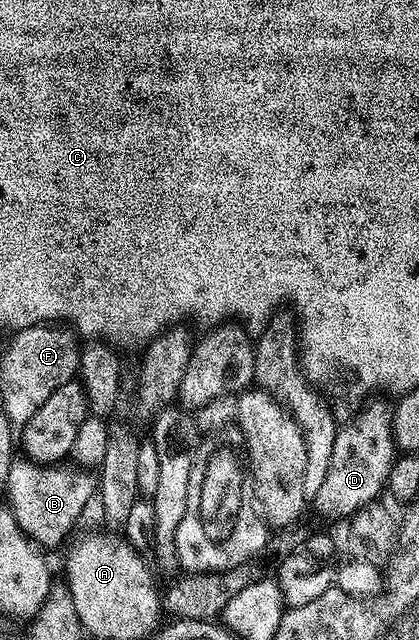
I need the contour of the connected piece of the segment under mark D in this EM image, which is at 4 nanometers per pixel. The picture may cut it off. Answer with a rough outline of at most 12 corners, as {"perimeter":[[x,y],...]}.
{"perimeter":[[366,400],[338,428],[321,517],[352,518],[386,488],[394,406]]}

